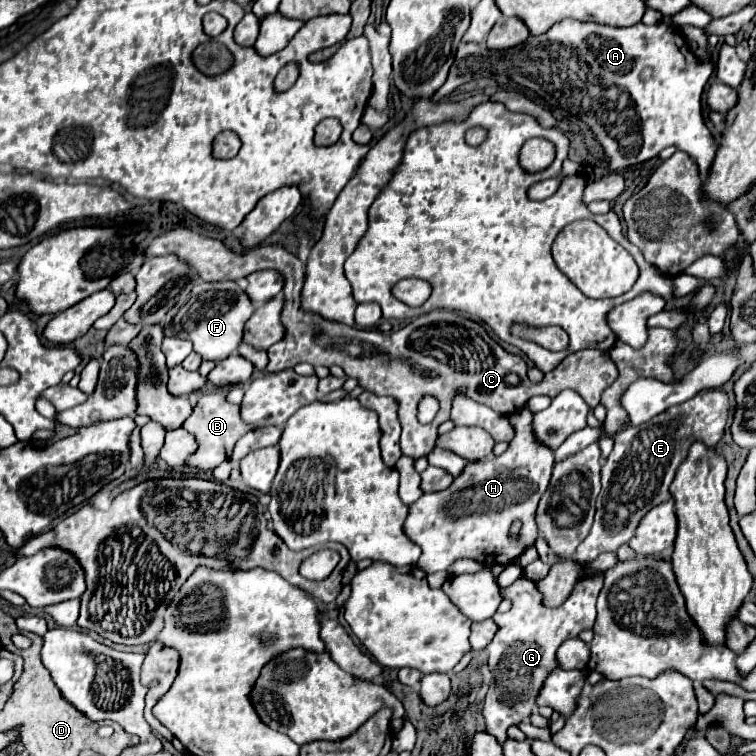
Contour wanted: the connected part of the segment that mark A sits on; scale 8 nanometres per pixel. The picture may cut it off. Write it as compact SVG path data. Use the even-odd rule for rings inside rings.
M564 19L550 27L544 35L530 37L526 43L516 45L508 51L488 51L482 43L462 43L458 47L456 59L450 67L448 79L438 91L438 95L432 95L432 101L444 99L448 93L452 93L458 85L468 83L472 79L490 77L498 83L516 83L526 89L532 89L542 99L546 99L552 107L570 111L580 121L584 121L598 145L604 151L604 161L610 171L624 171L628 167L636 167L644 161L650 161L658 157L658 153L664 147L676 145L678 149L686 151L700 167L702 179L708 175L708 169L712 165L716 143L704 125L702 119L702 91L712 75L714 65L702 63L696 59L696 55L690 51L686 39L682 37L680 29L656 23L652 27L636 23L632 27L606 27L596 23L580 23L574 19ZM644 69L652 69L652 77L642 81L640 73Z

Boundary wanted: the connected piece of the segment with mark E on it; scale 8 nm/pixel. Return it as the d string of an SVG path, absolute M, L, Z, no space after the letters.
M720 389L704 391L680 405L670 407L664 415L656 415L640 427L628 425L614 435L614 449L602 465L602 489L596 499L596 517L588 537L578 545L574 563L580 567L590 565L602 553L616 553L622 545L628 545L640 519L656 505L670 499L670 483L676 467L684 461L684 455L692 441L700 439L714 447L726 427L728 419L728 395Z

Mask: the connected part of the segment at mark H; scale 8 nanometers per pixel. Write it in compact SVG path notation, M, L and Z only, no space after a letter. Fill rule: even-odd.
M526 407L510 415L510 425L514 429L514 439L502 455L468 463L462 473L454 477L448 489L424 493L410 505L410 513L404 521L404 533L422 549L418 567L424 573L448 571L456 559L464 557L482 565L508 565L514 563L528 547L534 547L538 539L534 513L550 483L554 451L536 439L532 413ZM516 519L522 521L520 539L510 541L508 529Z

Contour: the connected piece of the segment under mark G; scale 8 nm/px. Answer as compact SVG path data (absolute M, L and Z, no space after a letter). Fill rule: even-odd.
M602 575L596 579L580 579L572 595L558 609L546 609L540 603L540 593L534 583L520 577L510 587L502 587L502 599L512 601L508 613L494 615L500 627L492 643L488 645L488 667L494 675L494 683L484 699L482 715L486 719L486 731L492 733L500 743L506 739L506 729L518 725L520 719L528 719L536 707L536 695L548 675L556 667L556 649L570 637L576 637L582 629L590 629L596 619L596 597L602 589Z

